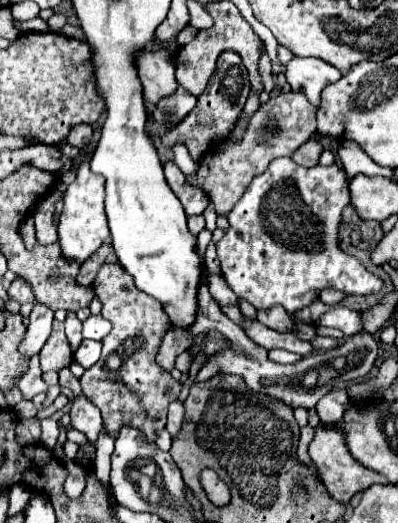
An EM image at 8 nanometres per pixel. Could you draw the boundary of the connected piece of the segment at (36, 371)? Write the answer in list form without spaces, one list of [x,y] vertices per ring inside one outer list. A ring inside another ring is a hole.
[[[39,353],[30,359],[30,369],[26,371],[26,375],[18,381],[18,389],[22,391],[24,399],[32,399],[38,393],[46,393],[48,385],[42,379],[42,369],[40,367]]]

